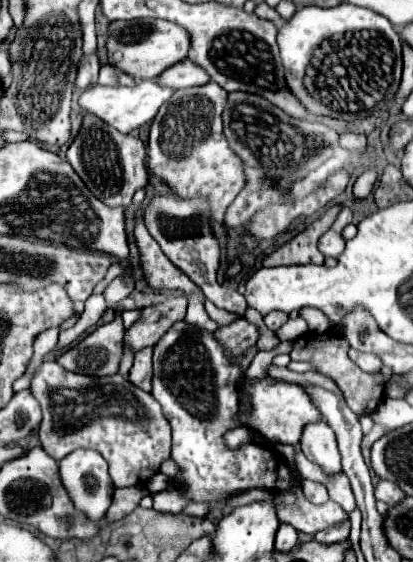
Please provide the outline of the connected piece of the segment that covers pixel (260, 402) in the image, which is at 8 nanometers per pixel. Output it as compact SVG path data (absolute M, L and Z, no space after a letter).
M265 377L259 381L245 381L241 385L241 395L247 395L251 399L253 409L251 409L251 413L239 411L239 421L243 425L253 427L263 437L267 437L269 441L299 445L305 425L321 421L321 413L315 405L313 397L297 383L287 383L287 381L273 379L273 377Z

